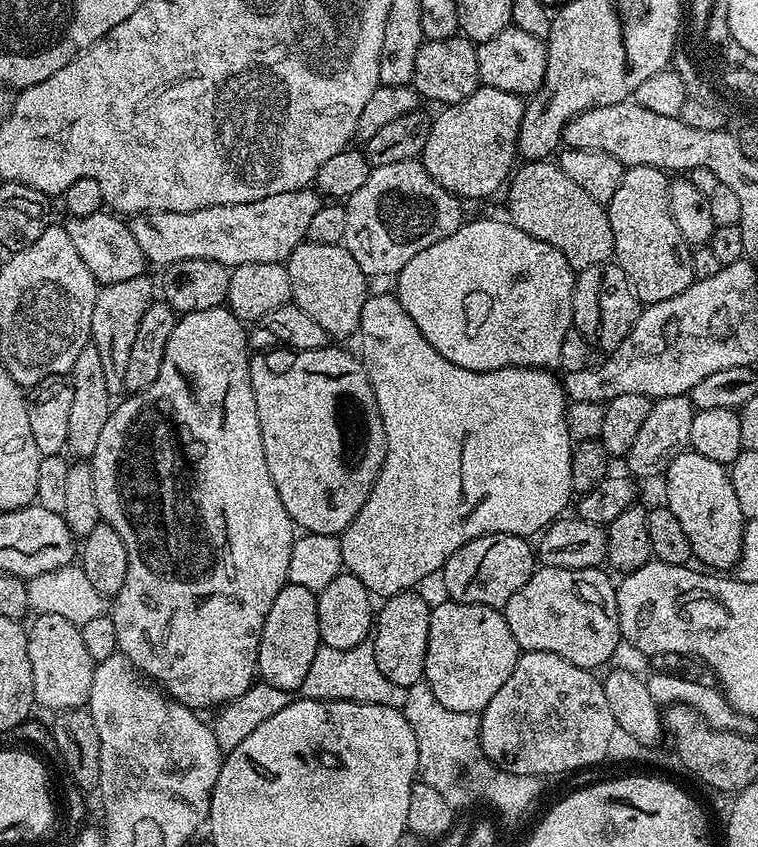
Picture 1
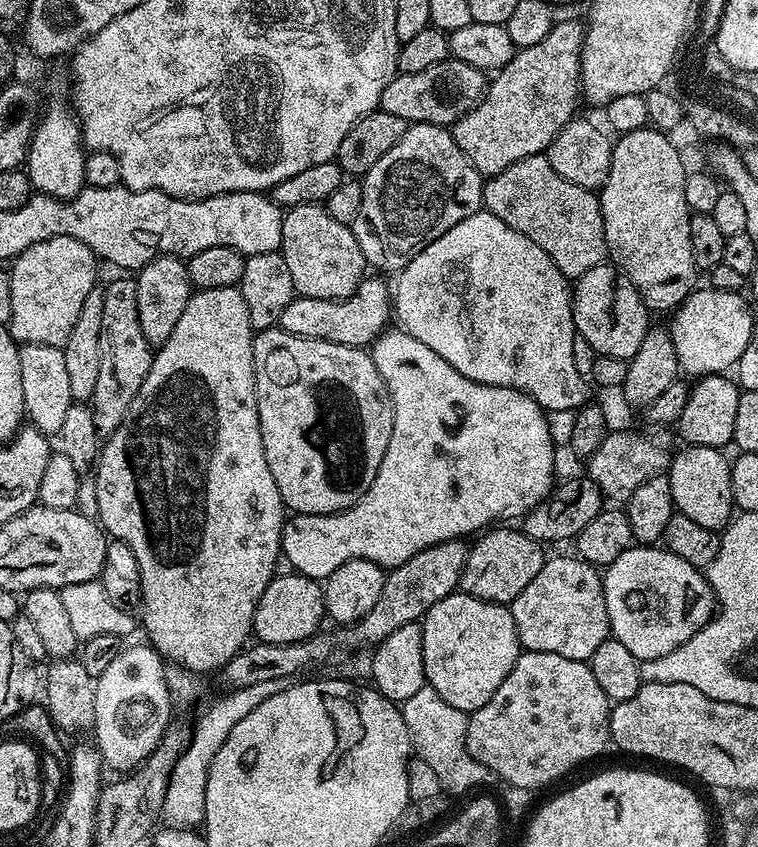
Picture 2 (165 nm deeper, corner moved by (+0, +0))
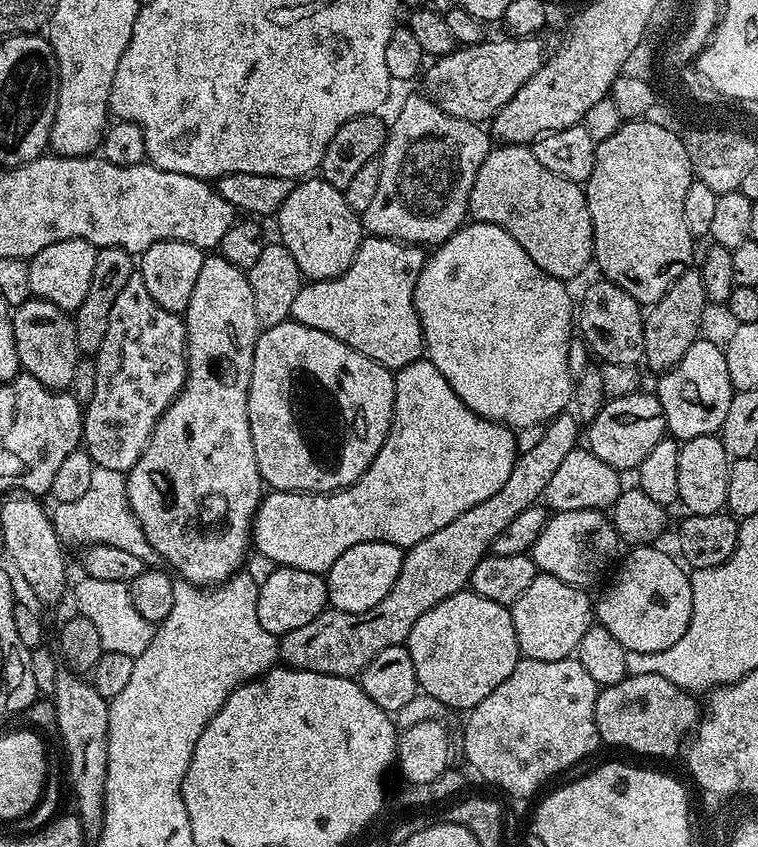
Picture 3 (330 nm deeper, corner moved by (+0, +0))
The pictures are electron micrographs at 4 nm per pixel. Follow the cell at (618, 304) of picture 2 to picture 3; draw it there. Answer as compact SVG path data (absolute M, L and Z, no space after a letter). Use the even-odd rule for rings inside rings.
M600 278L578 300L578 336L588 346L589 353L603 363L639 365L644 359L644 318L641 304L622 286Z

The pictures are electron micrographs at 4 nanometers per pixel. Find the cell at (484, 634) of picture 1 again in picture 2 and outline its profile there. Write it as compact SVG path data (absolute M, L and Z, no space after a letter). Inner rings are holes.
M462 590L451 592L442 602L434 602L422 621L422 654L424 655L424 678L437 694L458 710L471 714L490 702L494 690L506 682L506 674L514 670L522 649L518 630L509 605L495 604L474 598Z

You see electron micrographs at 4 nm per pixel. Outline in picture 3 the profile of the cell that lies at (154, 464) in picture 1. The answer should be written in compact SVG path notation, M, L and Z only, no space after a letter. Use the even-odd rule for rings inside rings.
M219 254L205 255L202 271L198 273L198 279L194 281L194 291L190 294L188 309L182 315L188 339L188 378L184 381L184 389L177 394L172 405L164 411L162 418L158 418L158 422L150 434L150 442L146 446L146 450L142 450L142 456L138 458L136 465L126 473L124 493L128 495L128 505L131 506L132 513L136 515L137 522L142 526L146 542L150 542L157 557L161 561L164 559L169 564L167 567L179 579L188 580L197 586L215 586L223 584L228 577L241 571L245 557L250 551L252 519L255 518L256 512L260 509L260 502L266 495L266 485L263 478L260 477L258 462L254 458L254 442L250 438L250 418L248 417L252 355L256 339L260 337L262 329L254 314L254 293L250 290L247 271L234 266L234 262L226 262L226 258Z

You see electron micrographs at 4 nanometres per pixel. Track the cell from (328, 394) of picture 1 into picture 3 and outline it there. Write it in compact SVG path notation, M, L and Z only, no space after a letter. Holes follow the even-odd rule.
M291 318L278 326L263 329L256 339L252 355L252 373L250 374L250 390L248 391L248 417L250 418L250 438L254 442L254 458L258 462L260 477L269 489L277 492L338 492L348 488L374 462L378 450L382 450L382 442L392 425L392 411L396 397L396 377L393 369L384 368L378 362L366 358L366 354L358 354L346 342L338 342L338 338L330 338L330 334L322 334L322 330L314 330L310 326L302 326Z

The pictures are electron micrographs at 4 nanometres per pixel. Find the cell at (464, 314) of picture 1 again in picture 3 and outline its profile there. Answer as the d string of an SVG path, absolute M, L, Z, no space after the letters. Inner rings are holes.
M475 222L465 223L459 228L449 240L435 249L436 252L427 257L424 261L422 274L418 274L418 286L414 286L414 306L418 310L418 318L422 326L424 335L424 350L427 359L431 360L432 365L450 382L454 394L474 410L474 414L484 416L487 420L495 420L497 424L507 424L513 430L519 430L526 426L535 424L545 425L553 416L559 416L569 407L572 399L572 386L574 377L570 374L566 354L570 350L570 342L574 339L574 296L568 293L569 285L563 280L554 278L550 274L543 272L526 250L493 224L477 224Z

